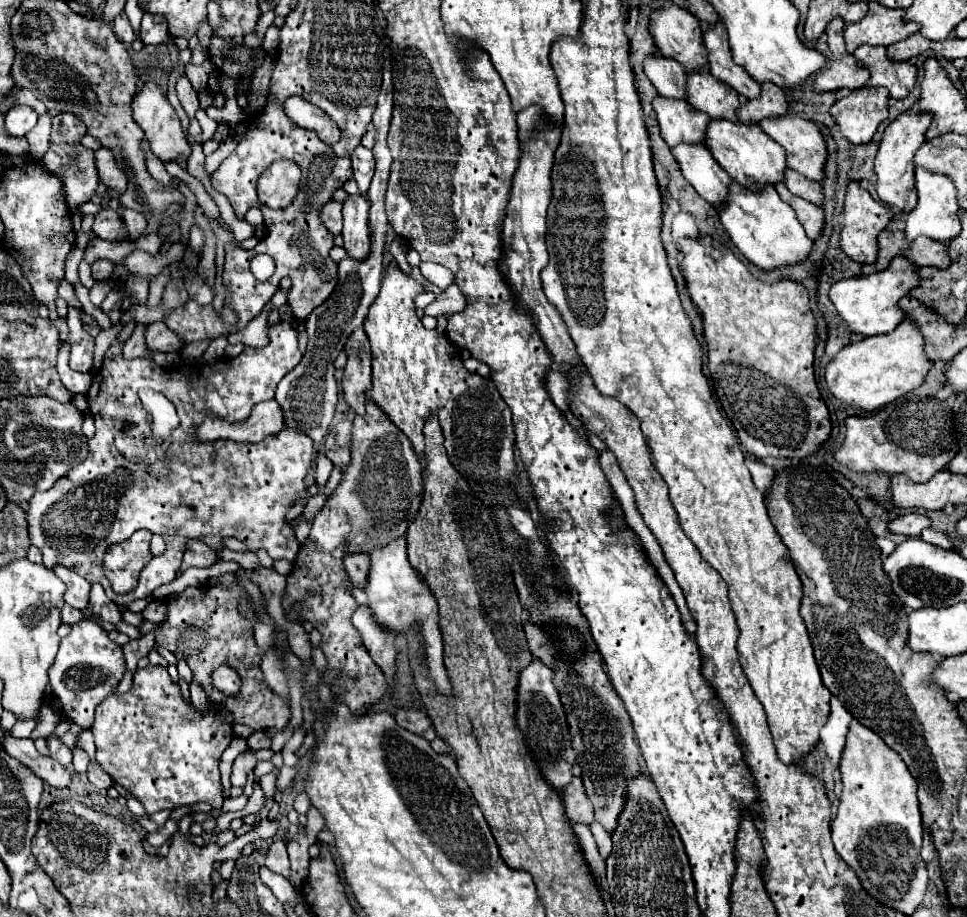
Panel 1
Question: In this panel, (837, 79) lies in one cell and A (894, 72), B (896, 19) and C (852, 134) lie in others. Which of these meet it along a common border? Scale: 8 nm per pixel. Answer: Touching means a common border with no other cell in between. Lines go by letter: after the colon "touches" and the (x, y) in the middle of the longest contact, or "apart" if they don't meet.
A: touches (862, 66)
B: touches (844, 41)
C: touches (858, 88)

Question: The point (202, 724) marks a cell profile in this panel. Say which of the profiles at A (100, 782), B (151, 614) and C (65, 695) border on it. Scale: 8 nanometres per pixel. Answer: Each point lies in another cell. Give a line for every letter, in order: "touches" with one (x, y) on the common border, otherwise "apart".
A: touches (104, 770)
B: apart
C: touches (97, 706)

